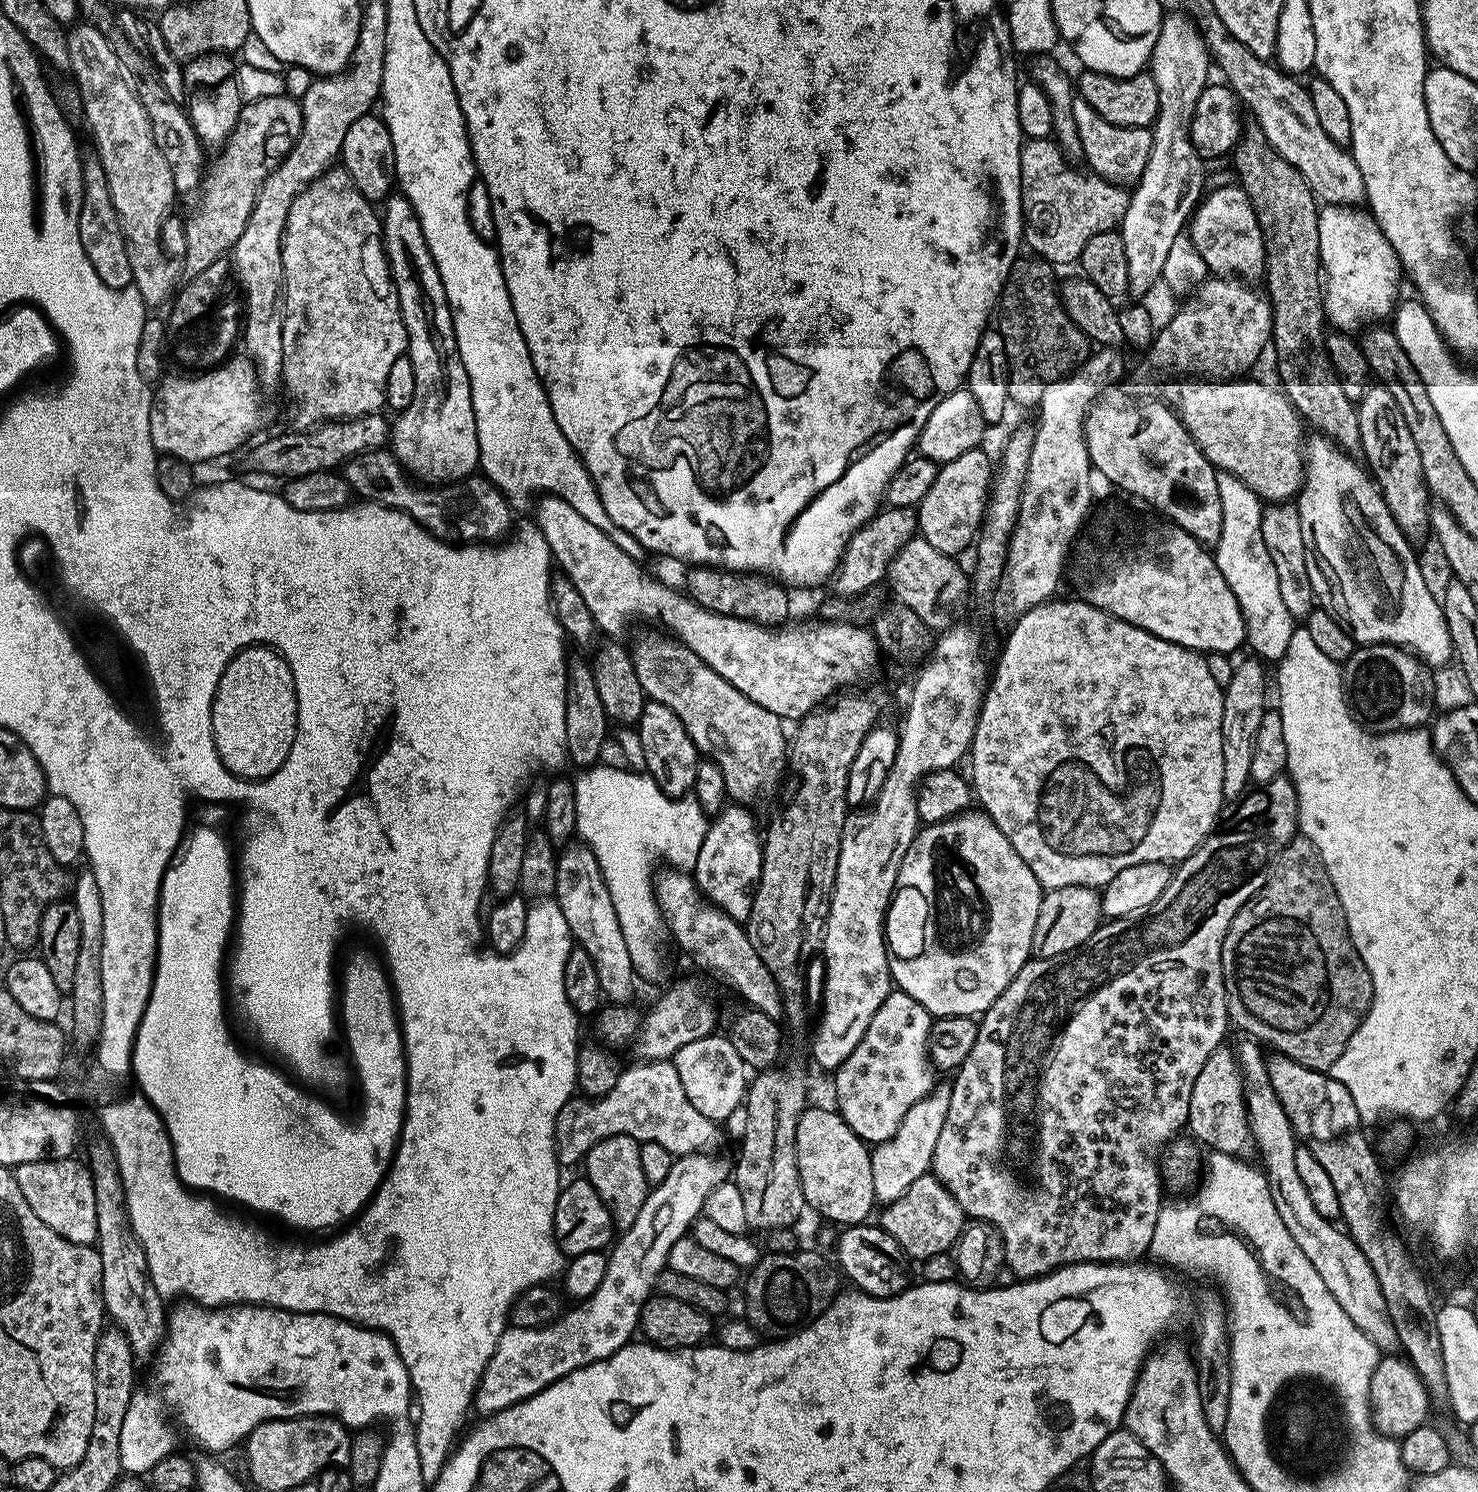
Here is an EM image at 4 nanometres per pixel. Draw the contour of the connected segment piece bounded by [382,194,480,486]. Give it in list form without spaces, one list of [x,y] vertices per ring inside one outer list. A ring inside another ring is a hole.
[[[392,194],[382,207],[384,253],[398,294],[402,322],[408,331],[406,355],[414,362],[414,402],[391,425],[390,451],[417,481],[432,486],[459,482],[477,471],[480,443],[470,378],[456,345],[452,307],[448,305],[438,266],[434,266],[414,206],[403,194]]]

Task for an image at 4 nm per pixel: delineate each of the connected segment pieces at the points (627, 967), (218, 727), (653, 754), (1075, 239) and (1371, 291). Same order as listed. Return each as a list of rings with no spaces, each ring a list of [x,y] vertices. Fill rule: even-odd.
[[[572,842],[556,857],[556,890],[554,899],[566,914],[566,926],[572,932],[573,941],[594,961],[598,969],[598,986],[603,999],[614,1004],[632,1004],[638,977],[632,961],[630,946],[626,946],[626,934],[618,922],[612,895],[604,875],[600,872],[598,858],[583,842]]]
[[[269,644],[240,648],[226,662],[212,699],[210,734],[214,734],[212,752],[216,752],[216,764],[236,784],[272,784],[274,773],[284,772],[286,754],[294,746],[294,734],[301,723],[294,674],[283,654]]]
[[[649,699],[642,710],[638,721],[640,728],[640,752],[644,755],[643,767],[654,782],[670,797],[687,797],[692,792],[694,778],[696,777],[696,765],[698,763],[698,751],[691,741],[690,734],[682,721],[674,714],[670,707],[662,702]]]
[[[1028,138],[1020,149],[1020,197],[1024,211],[1024,239],[1033,253],[1041,260],[1053,266],[1060,264],[1075,265],[1079,261],[1082,250],[1086,250],[1086,242],[1094,238],[1094,234],[1102,234],[1119,229],[1122,218],[1126,214],[1128,197],[1127,187],[1111,184],[1101,176],[1089,174],[1087,171],[1075,172],[1068,165],[1069,157],[1065,155],[1059,144],[1052,138]]]
[[[1324,204],[1318,218],[1320,266],[1326,277],[1324,314],[1333,329],[1347,333],[1358,327],[1360,320],[1380,322],[1383,316],[1391,317],[1401,295],[1402,267],[1396,252],[1371,215],[1359,211],[1356,206]]]

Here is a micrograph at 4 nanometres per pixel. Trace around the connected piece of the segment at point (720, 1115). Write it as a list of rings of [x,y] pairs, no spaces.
[[[713,1034],[698,1038],[698,1042],[686,1042],[686,1046],[676,1052],[671,1062],[678,1070],[678,1078],[682,1078],[682,1090],[686,1090],[690,1106],[694,1106],[698,1114],[713,1122],[721,1122],[730,1119],[736,1111],[741,1111],[750,1080],[748,1076],[744,1077],[744,1059],[738,1050],[734,1050],[727,1035]]]

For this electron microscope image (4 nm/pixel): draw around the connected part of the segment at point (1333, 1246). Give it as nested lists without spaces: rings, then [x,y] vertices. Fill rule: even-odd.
[[[1244,1038],[1240,1049],[1234,1055],[1244,1081],[1244,1103],[1248,1105],[1248,1131],[1254,1141],[1254,1148],[1260,1151],[1264,1159],[1262,1171],[1266,1177],[1266,1196],[1274,1202],[1274,1210],[1278,1210],[1278,1218],[1282,1218],[1286,1230],[1290,1230],[1290,1238],[1298,1242],[1298,1250],[1310,1258],[1310,1266],[1318,1270],[1322,1283],[1334,1294],[1334,1302],[1346,1310],[1350,1322],[1370,1338],[1376,1351],[1381,1354],[1400,1352],[1398,1330],[1394,1330],[1394,1322],[1390,1322],[1390,1314],[1386,1310],[1386,1298],[1382,1298],[1382,1286],[1378,1286],[1378,1278],[1362,1250],[1353,1242],[1343,1227],[1333,1221],[1322,1218],[1310,1202],[1310,1194],[1306,1185],[1300,1181],[1298,1169],[1294,1167],[1294,1154],[1298,1147],[1292,1124],[1286,1118],[1282,1106],[1278,1102],[1278,1094],[1270,1086],[1268,1066],[1261,1045],[1251,1038]]]

